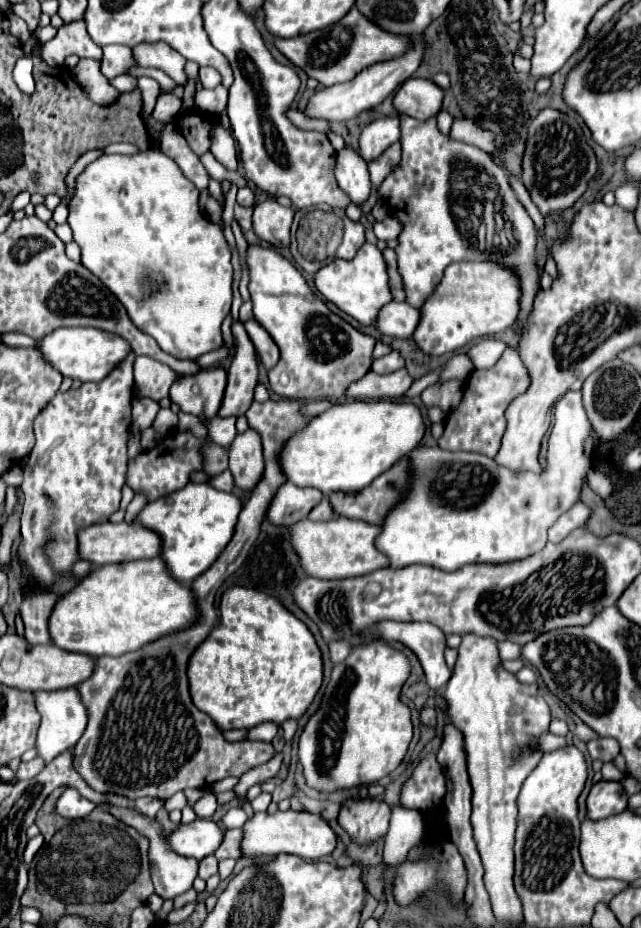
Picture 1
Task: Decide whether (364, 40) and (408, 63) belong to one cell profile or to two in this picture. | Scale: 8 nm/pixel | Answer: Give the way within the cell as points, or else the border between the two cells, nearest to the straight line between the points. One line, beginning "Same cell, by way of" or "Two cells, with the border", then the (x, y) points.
Two cells, with the border (320, 87), (326, 88), (338, 83), (351, 81), (360, 71), (367, 69), (370, 65), (402, 57), (404, 53), (410, 50), (411, 36)

